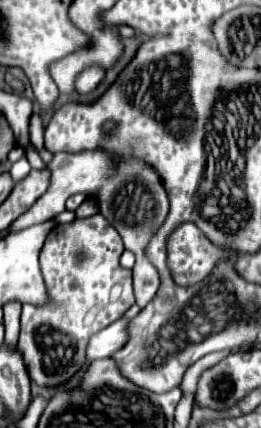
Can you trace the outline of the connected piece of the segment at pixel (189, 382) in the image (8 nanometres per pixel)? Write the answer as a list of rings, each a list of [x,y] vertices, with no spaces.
[[[212,352],[212,354],[200,358],[198,362],[194,362],[192,366],[189,366],[180,384],[182,392],[184,392],[184,394],[196,392],[196,382],[198,382],[198,378],[200,378],[200,374],[202,374],[206,368],[210,368],[212,364],[218,364],[218,362],[220,362],[222,358],[226,358],[226,356],[228,356],[228,352]]]

